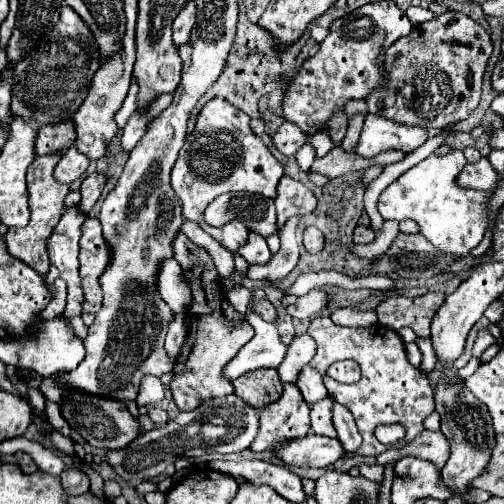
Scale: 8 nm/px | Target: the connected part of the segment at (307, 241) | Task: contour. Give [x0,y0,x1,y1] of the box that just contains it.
[304,226,324,254]

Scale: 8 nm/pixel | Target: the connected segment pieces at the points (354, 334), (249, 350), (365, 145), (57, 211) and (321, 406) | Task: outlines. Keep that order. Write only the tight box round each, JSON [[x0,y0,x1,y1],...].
[[308,316,434,458],[224,288,286,380],[354,114,428,158],[4,154,70,276],[312,398,336,438]]

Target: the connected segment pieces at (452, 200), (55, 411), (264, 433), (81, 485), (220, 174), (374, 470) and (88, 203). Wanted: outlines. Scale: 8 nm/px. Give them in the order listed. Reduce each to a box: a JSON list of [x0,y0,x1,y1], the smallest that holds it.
[[378,152,492,256],[46,402,71,436],[252,384,310,452],[60,468,90,494],[172,98,282,250],[360,464,384,482],[78,174,106,214]]

